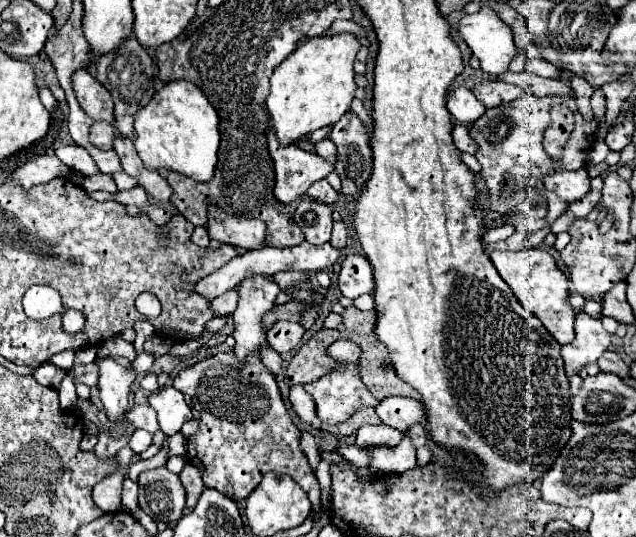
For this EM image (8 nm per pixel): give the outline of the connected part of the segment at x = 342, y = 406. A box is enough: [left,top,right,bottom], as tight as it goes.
[306,341,378,425]

